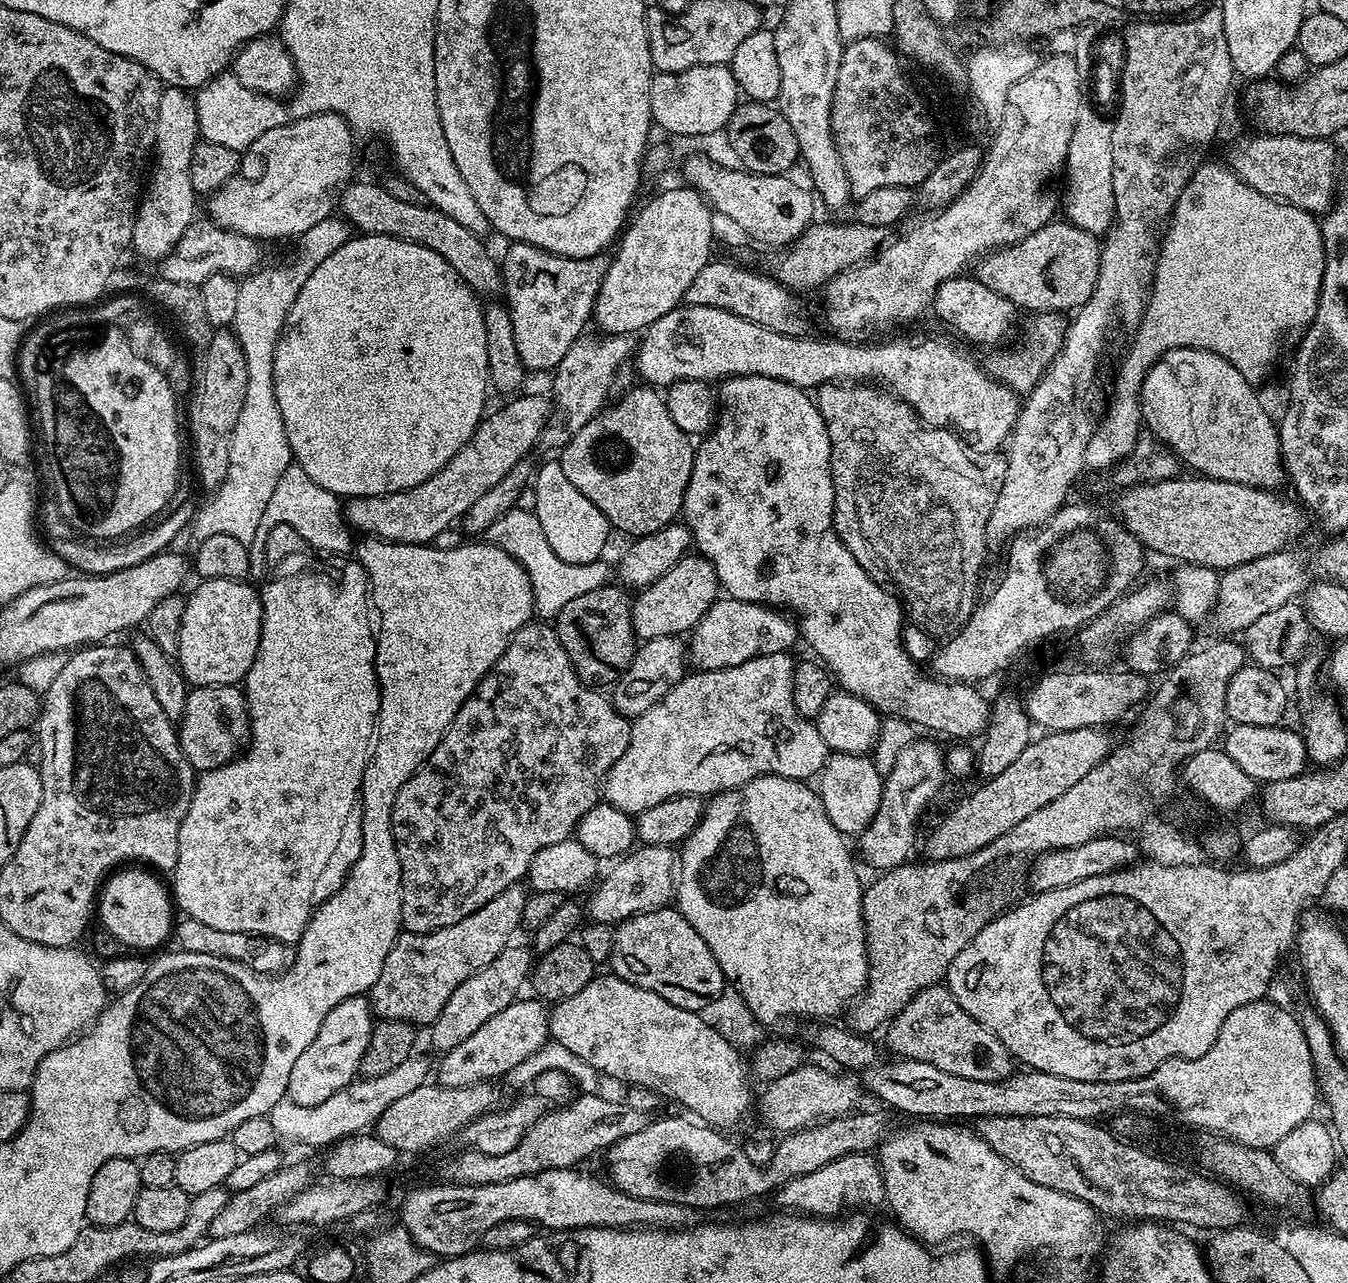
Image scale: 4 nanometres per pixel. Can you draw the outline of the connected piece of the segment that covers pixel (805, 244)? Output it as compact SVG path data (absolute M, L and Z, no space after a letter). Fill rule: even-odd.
M855 222L849 224L813 223L803 234L775 253L776 272L774 278L789 290L796 288L823 289L824 285L838 274L849 272L860 264L872 259L889 239L890 232L886 228L862 226ZM888 236L888 237L887 237Z

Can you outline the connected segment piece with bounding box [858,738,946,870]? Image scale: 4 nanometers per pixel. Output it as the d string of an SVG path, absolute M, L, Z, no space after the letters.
M917 738L906 745L898 754L894 768L884 777L882 802L874 818L864 831L859 833L860 852L864 860L876 870L896 868L905 863L912 852L912 843L916 840L916 827L924 816L924 811L936 800L936 795L944 788L946 769L944 767L945 749L939 748L932 740Z

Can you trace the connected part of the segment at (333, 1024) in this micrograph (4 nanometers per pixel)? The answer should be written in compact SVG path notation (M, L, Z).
M367 995L338 1002L338 1006L334 1006L334 1010L322 1018L322 1026L318 1026L314 1042L310 1042L310 1046L306 1046L306 1050L302 1050L302 1055L294 1061L294 1070L290 1070L287 1099L298 1102L298 1106L318 1106L318 1102L334 1098L334 1094L353 1083L366 1054L366 1046L370 1046L373 1023L374 1013Z

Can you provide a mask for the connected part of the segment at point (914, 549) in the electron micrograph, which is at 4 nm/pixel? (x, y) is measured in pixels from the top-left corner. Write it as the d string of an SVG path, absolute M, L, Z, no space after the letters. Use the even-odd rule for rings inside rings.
M868 382L825 384L819 389L818 403L832 447L832 485L834 486L832 524L836 527L836 533L840 536L841 542L846 546L846 550L850 550L850 554L854 554L858 566L862 566L866 574L870 574L881 584L895 589L906 609L907 619L915 627L922 629L923 632L929 632L933 638L955 636L966 626L978 603L976 579L984 568L984 552L989 551L986 542L986 522L990 522L990 510L994 510L994 502L998 502L1000 485L997 477L988 476L987 470L982 465L976 464L977 457L969 451L964 441L955 432L925 424L908 403L892 395L883 387L873 386Z

